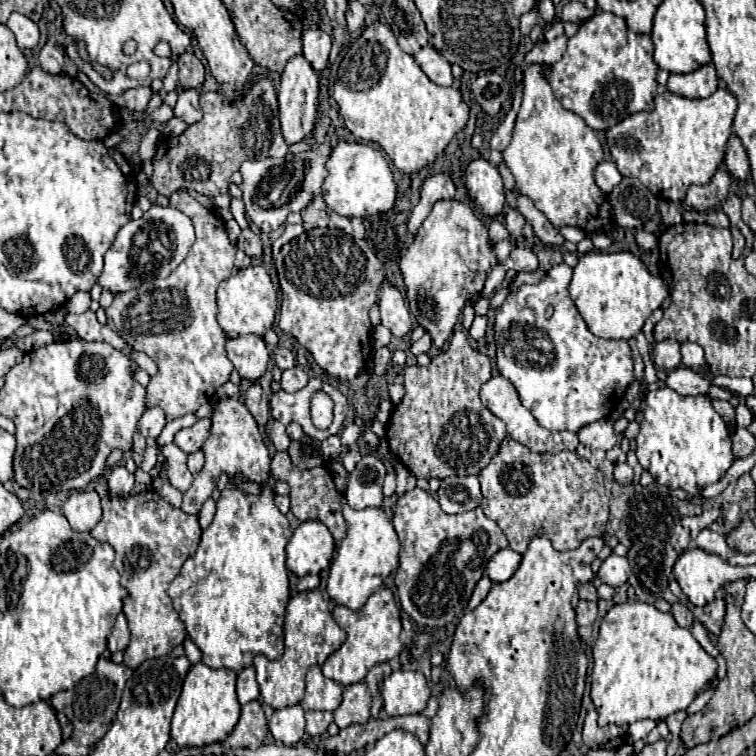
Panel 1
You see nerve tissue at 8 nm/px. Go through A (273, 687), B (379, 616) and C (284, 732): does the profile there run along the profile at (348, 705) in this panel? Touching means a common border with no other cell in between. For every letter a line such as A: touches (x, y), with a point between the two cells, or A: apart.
A: apart
B: touches (353, 683)
C: apart

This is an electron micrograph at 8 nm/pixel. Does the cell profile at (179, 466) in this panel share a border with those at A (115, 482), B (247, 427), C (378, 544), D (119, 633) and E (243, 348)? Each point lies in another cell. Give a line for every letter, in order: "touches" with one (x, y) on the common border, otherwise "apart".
A: apart
B: touches (191, 483)
C: apart
D: apart
E: apart

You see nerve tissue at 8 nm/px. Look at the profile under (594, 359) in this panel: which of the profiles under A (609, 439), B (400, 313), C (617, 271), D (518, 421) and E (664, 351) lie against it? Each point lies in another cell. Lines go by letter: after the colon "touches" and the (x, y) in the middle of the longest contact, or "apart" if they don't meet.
A: touches (591, 423)
B: apart
C: touches (583, 317)
D: touches (529, 409)
E: apart

